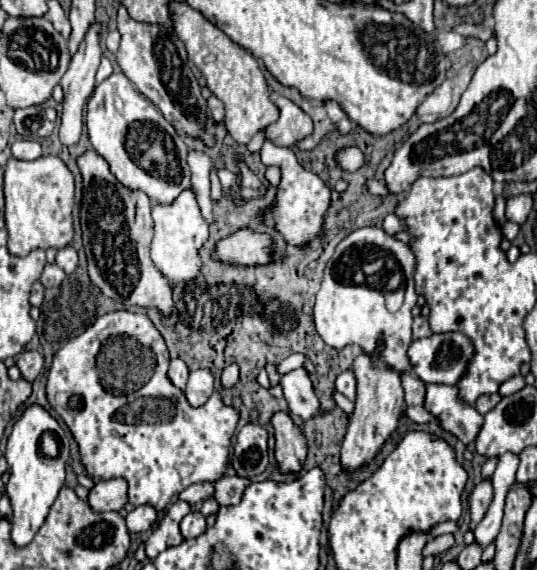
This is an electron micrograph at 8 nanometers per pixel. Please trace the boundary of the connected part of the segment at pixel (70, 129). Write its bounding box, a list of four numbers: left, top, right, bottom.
[60,23,100,145]

